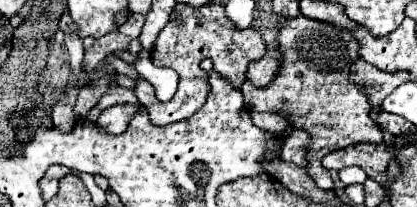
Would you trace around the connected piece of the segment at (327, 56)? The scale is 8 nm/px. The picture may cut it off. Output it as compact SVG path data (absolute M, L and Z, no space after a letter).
M299 16L281 26L279 48L283 50L283 70L279 70L279 78L275 78L267 90L259 90L257 86L251 86L251 82L245 82L241 86L245 108L287 116L291 128L307 130L311 140L305 146L305 170L321 190L333 190L331 174L321 166L323 156L349 146L351 142L377 144L383 140L379 126L369 118L371 104L365 90L347 82L347 66L359 60L357 42L351 34L335 30L335 26L323 26L321 22L311 22L309 18Z

